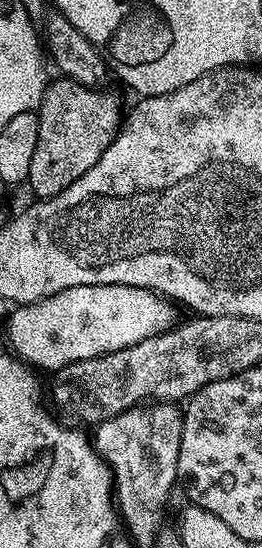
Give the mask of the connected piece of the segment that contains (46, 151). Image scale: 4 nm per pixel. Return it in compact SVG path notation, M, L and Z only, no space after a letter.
M57 78L45 89L41 106L37 112L39 142L35 142L35 155L31 158L31 170L27 188L34 192L37 200L49 200L55 194L67 190L103 154L105 147L119 131L117 108L101 97L97 90L83 87L73 80Z

